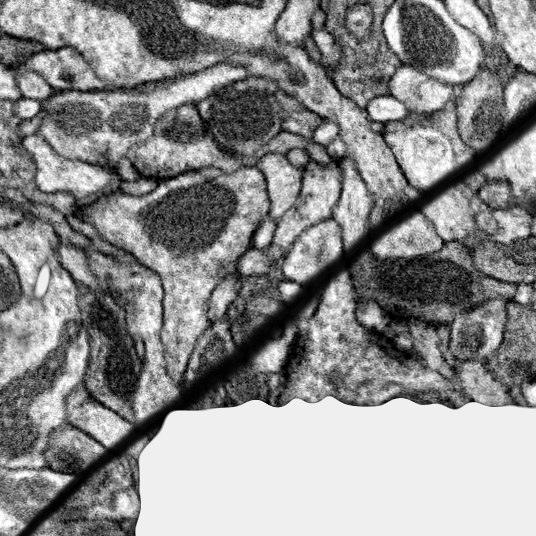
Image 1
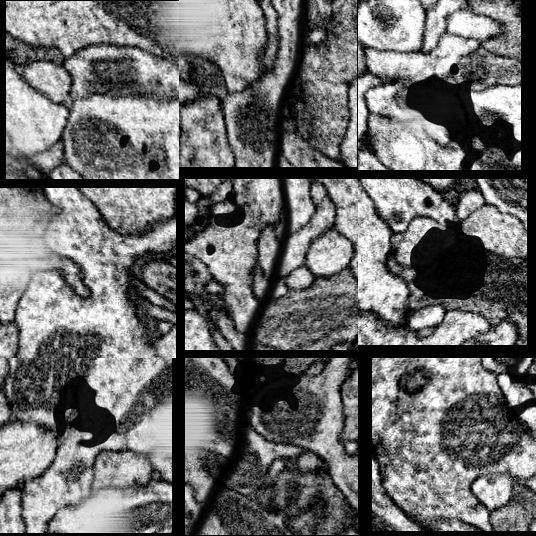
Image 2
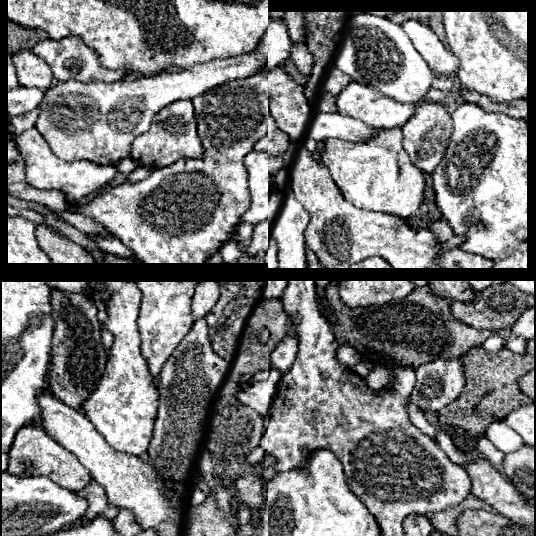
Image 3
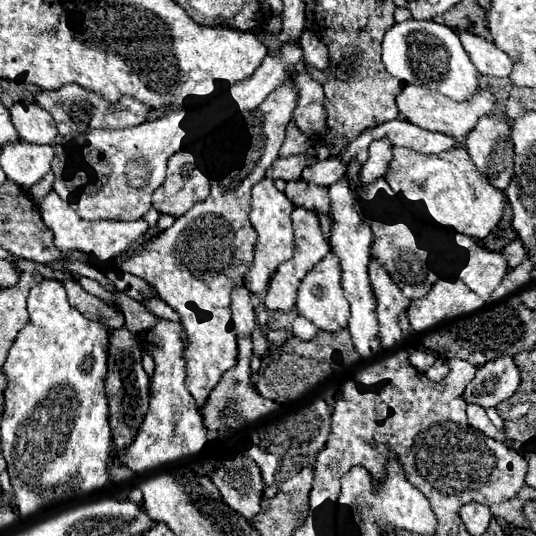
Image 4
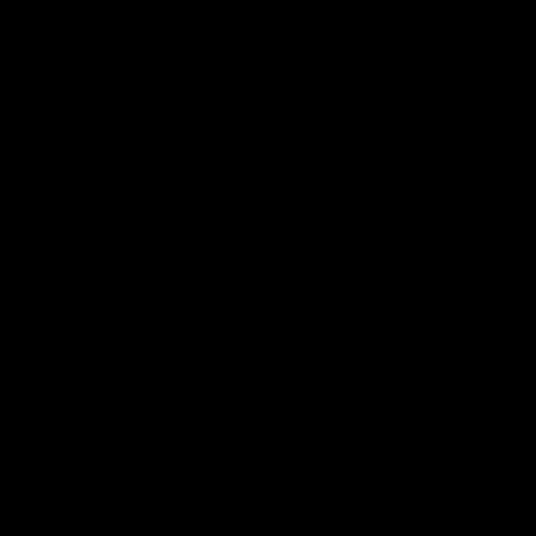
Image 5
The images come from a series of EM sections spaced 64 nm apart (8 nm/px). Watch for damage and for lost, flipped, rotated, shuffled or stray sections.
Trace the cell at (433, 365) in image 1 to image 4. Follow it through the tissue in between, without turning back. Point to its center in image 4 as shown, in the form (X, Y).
(475, 414)

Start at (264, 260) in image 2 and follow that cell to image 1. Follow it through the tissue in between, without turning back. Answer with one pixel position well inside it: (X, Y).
(224, 295)

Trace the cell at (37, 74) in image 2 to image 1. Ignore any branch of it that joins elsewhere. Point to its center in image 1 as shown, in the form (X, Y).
(34, 88)

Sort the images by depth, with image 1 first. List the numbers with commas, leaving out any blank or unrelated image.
1, 3, 4, 2

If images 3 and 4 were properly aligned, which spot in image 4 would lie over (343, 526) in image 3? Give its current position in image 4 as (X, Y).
(410, 518)

